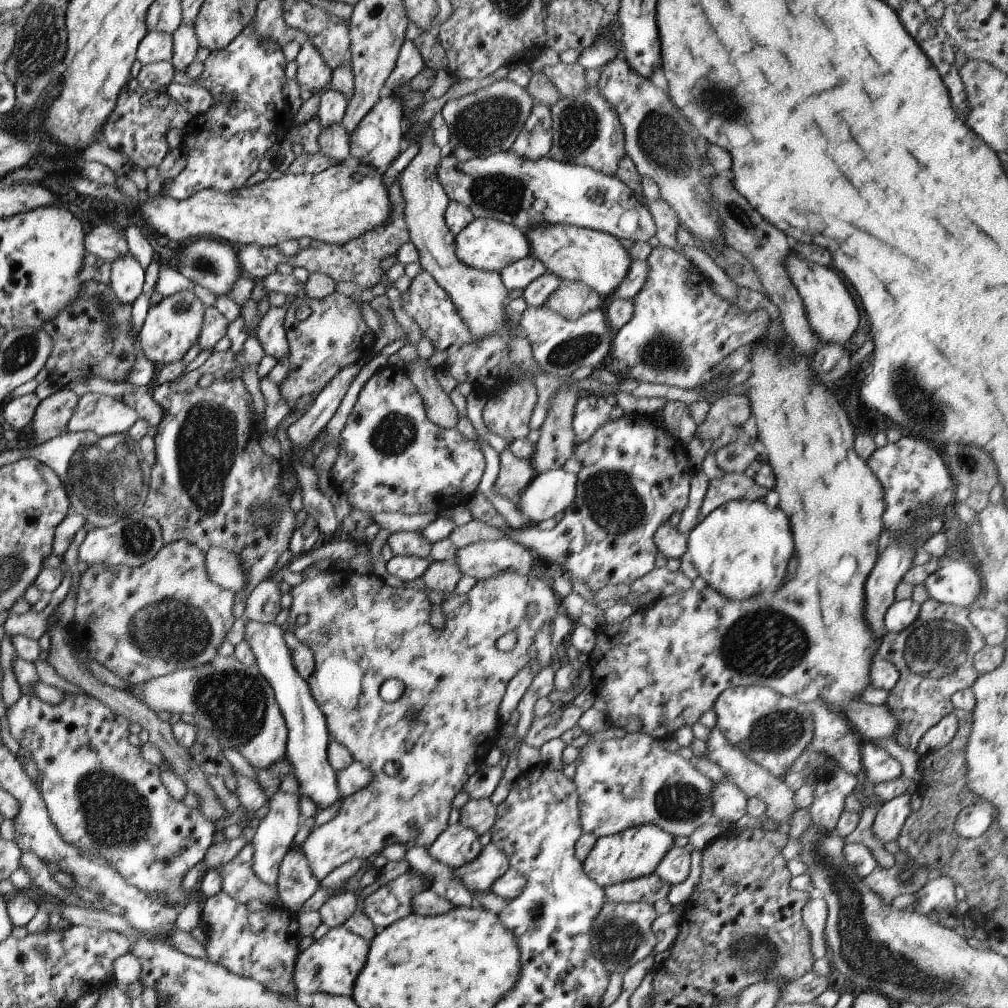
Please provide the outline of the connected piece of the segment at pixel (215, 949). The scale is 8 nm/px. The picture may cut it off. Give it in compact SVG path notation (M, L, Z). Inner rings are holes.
M219 891L203 902L198 926L207 936L204 948L209 962L223 966L237 976L251 978L273 994L295 998L292 970L302 936L294 913L269 906L259 912L248 912L244 904Z

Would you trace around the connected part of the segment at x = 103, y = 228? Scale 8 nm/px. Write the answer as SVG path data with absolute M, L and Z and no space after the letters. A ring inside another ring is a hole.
M99 225L91 228L84 234L84 254L93 254L96 258L102 258L105 262L115 262L119 256L129 253L125 236L121 227L115 225Z

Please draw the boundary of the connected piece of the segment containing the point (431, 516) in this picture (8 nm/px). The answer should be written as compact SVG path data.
M381 512L369 517L380 529L394 533L397 531L417 531L421 532L428 527L438 514L433 512L417 512L415 514Z

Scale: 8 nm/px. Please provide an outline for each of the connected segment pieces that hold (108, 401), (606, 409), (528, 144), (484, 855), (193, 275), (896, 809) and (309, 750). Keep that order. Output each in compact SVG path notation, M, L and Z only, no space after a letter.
M86 392L78 397L77 406L73 411L73 416L69 418L69 422L65 425L65 430L61 430L60 434L67 432L94 432L97 436L109 436L111 434L124 434L135 424L137 415L131 408L125 406L117 398L109 397L105 394Z
M583 394L573 410L573 445L587 440L600 425L617 420L623 415L623 410L615 402L613 394Z
M534 103L521 132L511 145L511 152L523 160L543 158L551 148L550 107Z
M489 842L482 847L477 857L454 869L453 874L469 892L488 893L491 884L503 876L508 868L508 860L503 851Z
M198 238L185 248L180 249L179 256L173 265L178 273L188 278L191 284L197 284L211 291L216 297L227 296L235 279L242 274L237 258L236 247L217 239Z
M903 792L889 802L884 802L877 809L871 825L872 836L876 839L877 846L898 839L899 831L910 815L910 796L911 793Z
M247 621L242 640L249 644L255 658L255 667L272 688L275 702L284 718L287 730L285 752L287 760L293 768L298 791L317 806L317 812L321 812L321 810L329 808L331 804L335 804L339 798L336 773L329 766L327 760L326 748L330 737L325 718L313 700L308 684L293 668L291 652L287 648L281 628L277 624Z

